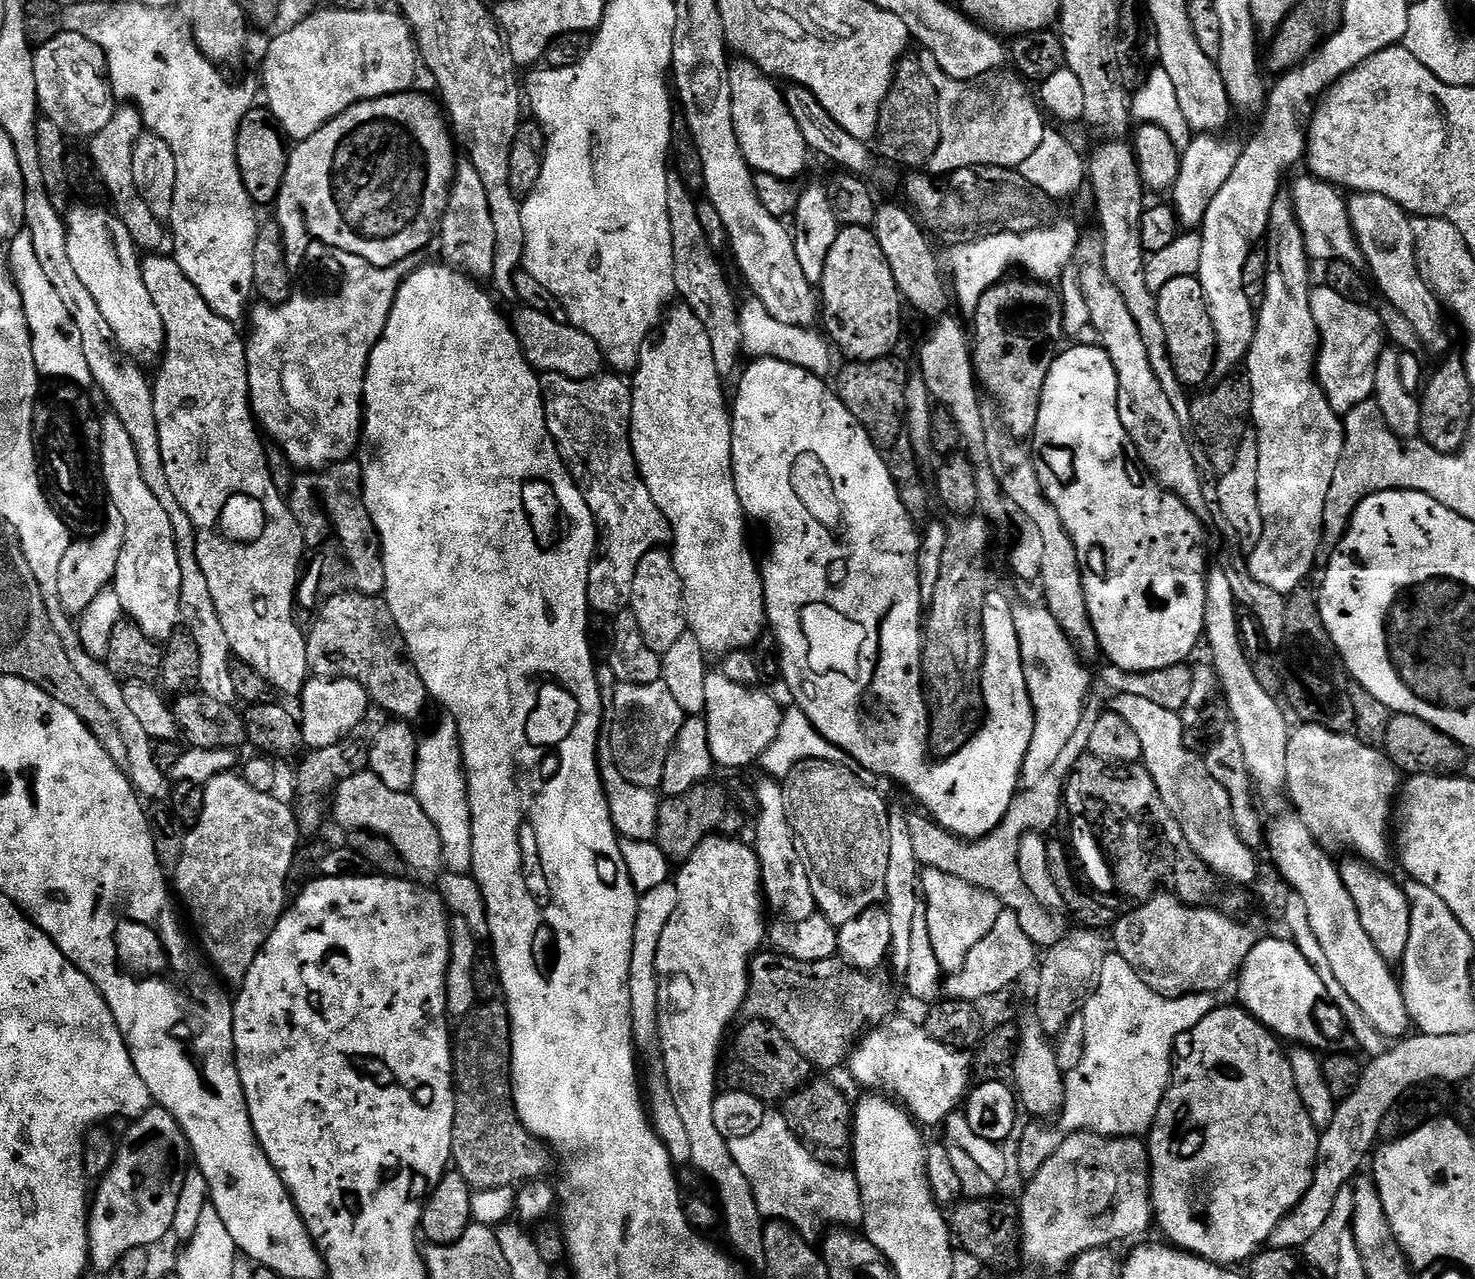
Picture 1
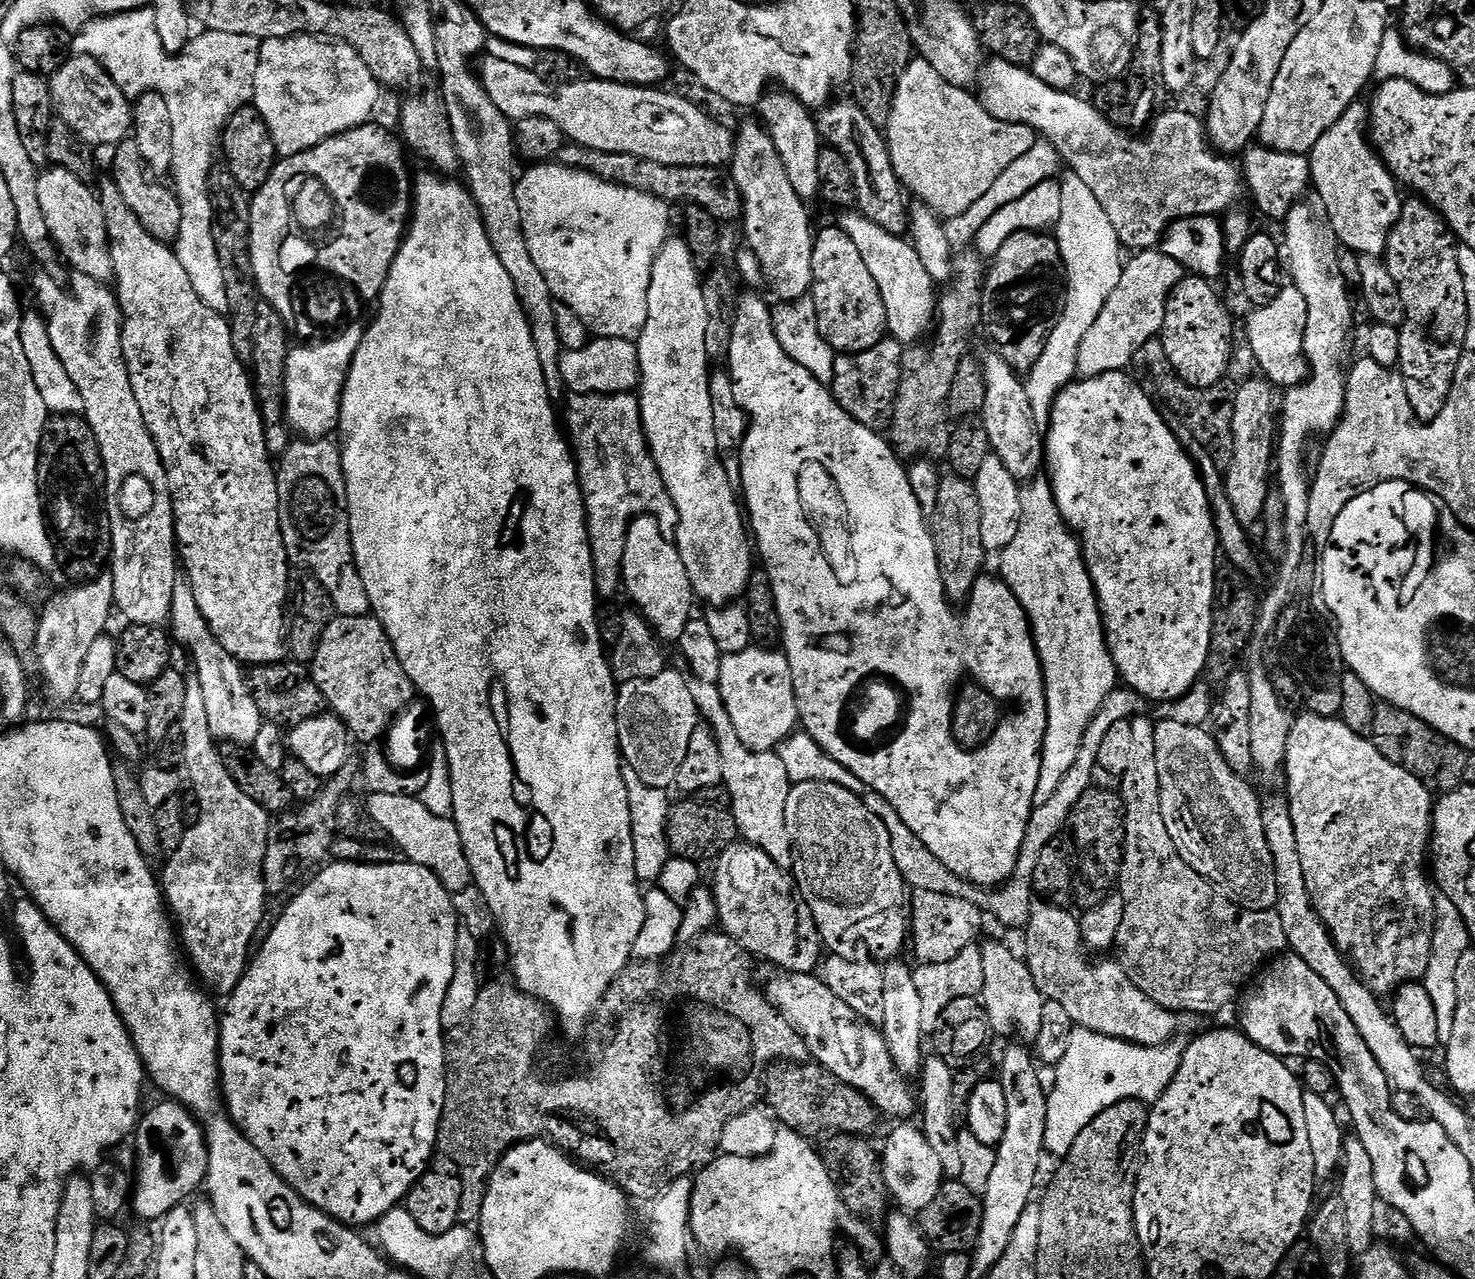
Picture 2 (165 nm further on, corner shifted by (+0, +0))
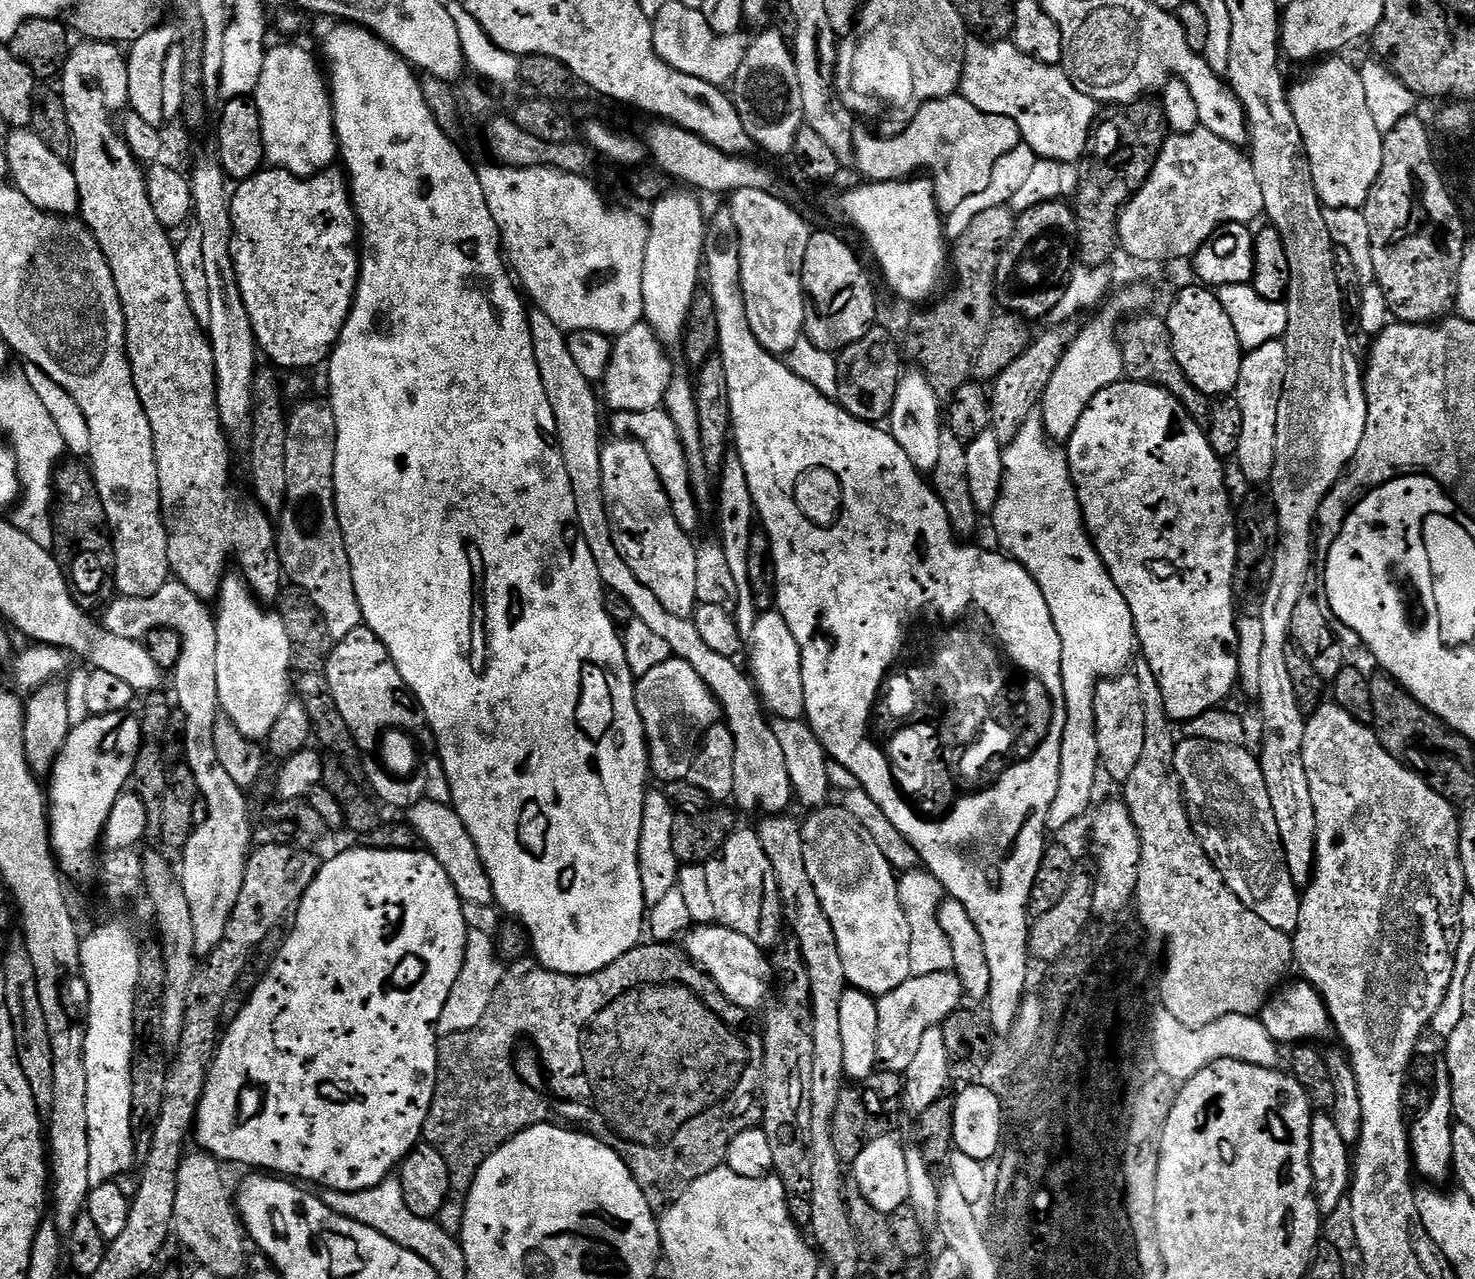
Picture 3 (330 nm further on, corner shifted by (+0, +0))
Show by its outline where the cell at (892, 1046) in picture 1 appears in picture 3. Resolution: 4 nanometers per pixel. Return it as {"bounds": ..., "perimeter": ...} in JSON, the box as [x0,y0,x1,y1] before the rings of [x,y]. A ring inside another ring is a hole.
{"bounds":[682,922,774,1010],"perimeter":[[[713,922],[696,926],[683,937],[682,948],[687,952],[688,959],[694,961],[707,976],[712,979],[717,990],[731,1004],[739,1008],[752,1010],[755,1004],[760,1004],[768,996],[768,983],[774,980],[772,968],[764,961],[765,949],[758,947],[746,934],[738,934]]]}

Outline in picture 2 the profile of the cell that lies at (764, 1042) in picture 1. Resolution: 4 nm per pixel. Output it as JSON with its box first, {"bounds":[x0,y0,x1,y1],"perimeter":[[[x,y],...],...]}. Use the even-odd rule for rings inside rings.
{"bounds":[762,1062,878,1138],"perimeter":[[[784,1062],[767,1073],[762,1081],[762,1096],[770,1109],[771,1115],[785,1128],[793,1128],[805,1138],[827,1137],[829,1134],[845,1132],[851,1136],[869,1135],[868,1131],[876,1124],[878,1113],[876,1107],[854,1086],[843,1084],[830,1070],[826,1070],[821,1064],[815,1062]]]}

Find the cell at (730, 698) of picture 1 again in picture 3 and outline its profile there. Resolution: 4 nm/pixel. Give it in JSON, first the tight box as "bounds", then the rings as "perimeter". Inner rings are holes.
{"bounds":[746,610,804,720],"perimeter":[[[764,610],[757,615],[754,630],[746,638],[747,671],[759,696],[761,705],[773,717],[798,720],[804,716],[804,691],[802,690],[802,658],[786,618],[778,610]]]}

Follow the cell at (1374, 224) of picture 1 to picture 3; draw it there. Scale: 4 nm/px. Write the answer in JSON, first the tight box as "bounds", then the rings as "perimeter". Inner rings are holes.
{"bounds":[1288,58,1385,209],"perimeter":[[[1328,58],[1325,64],[1320,64],[1305,80],[1300,80],[1295,85],[1291,85],[1288,93],[1288,101],[1292,107],[1294,118],[1298,122],[1298,130],[1304,139],[1304,149],[1308,155],[1310,162],[1310,170],[1312,171],[1312,181],[1314,182],[1314,190],[1318,194],[1320,203],[1325,209],[1330,208],[1359,208],[1363,209],[1364,203],[1370,198],[1370,190],[1378,182],[1378,174],[1382,170],[1382,158],[1384,157],[1384,138],[1385,133],[1378,130],[1378,126],[1374,123],[1374,114],[1370,114],[1370,106],[1366,106],[1366,90],[1362,86],[1362,78],[1360,77],[1360,68],[1357,65],[1347,64],[1344,60],[1336,60],[1340,58]]]}

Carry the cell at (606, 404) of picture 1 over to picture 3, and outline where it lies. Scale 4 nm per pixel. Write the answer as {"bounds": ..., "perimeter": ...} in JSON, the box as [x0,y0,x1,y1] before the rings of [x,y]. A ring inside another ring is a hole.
{"bounds":[611,406,701,534],"perimeter":[[[663,406],[654,410],[638,410],[637,412],[617,412],[611,417],[612,428],[617,437],[631,438],[644,447],[650,454],[650,462],[654,462],[654,470],[658,470],[658,478],[670,498],[670,506],[674,510],[674,518],[678,518],[678,526],[689,534],[695,533],[700,524],[701,505],[696,502],[696,491],[692,488],[692,477],[688,474],[688,462],[684,459],[684,447],[678,438],[678,426],[674,426],[674,418]]]}

